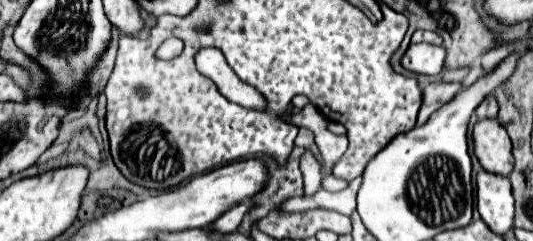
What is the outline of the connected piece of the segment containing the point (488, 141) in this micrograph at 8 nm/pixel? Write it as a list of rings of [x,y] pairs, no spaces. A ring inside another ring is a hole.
[[[482,119],[474,125],[474,155],[480,159],[480,165],[484,171],[508,177],[514,169],[514,157],[512,157],[512,143],[506,133],[506,129],[496,119]]]

